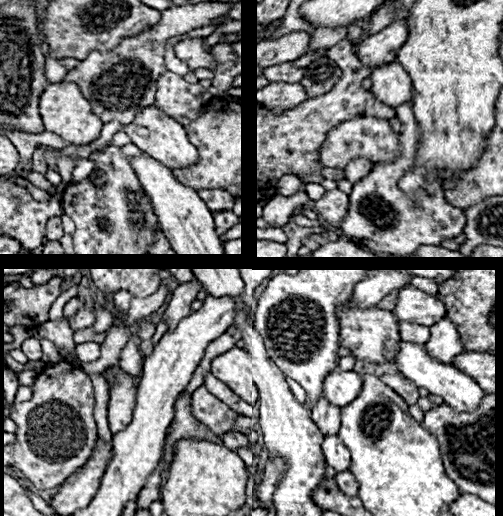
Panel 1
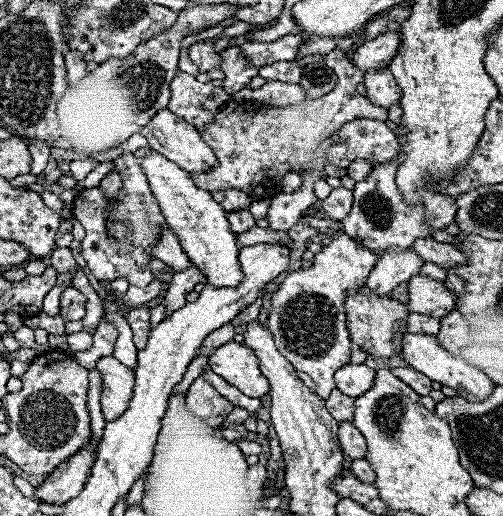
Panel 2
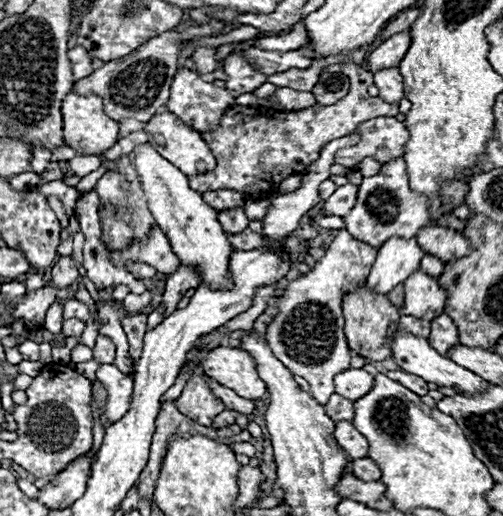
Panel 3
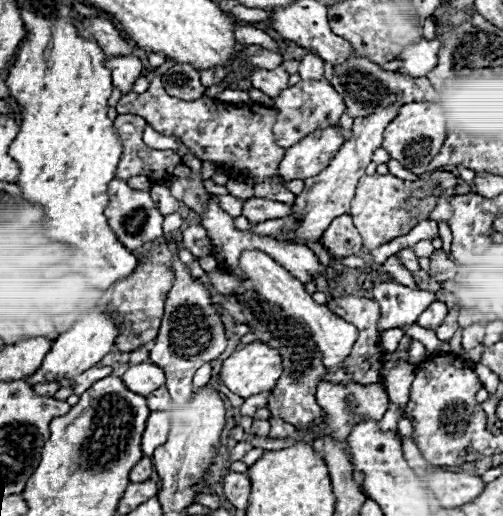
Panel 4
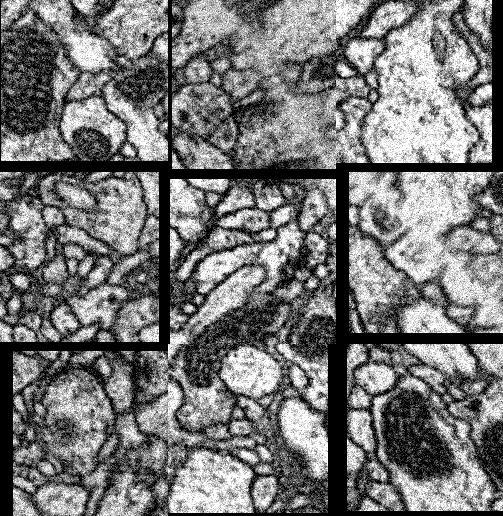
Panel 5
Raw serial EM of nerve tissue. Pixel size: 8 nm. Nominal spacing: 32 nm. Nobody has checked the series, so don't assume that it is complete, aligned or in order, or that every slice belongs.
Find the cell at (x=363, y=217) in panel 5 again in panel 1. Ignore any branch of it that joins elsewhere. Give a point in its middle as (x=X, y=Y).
(x=387, y=222)

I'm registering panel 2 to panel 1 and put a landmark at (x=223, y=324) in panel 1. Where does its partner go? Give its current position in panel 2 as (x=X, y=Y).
(x=221, y=318)

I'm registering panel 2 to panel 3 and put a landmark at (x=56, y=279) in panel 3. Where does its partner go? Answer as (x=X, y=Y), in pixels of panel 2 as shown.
(x=54, y=268)

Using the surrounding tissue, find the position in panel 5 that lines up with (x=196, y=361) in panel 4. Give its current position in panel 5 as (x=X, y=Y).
(x=303, y=362)

